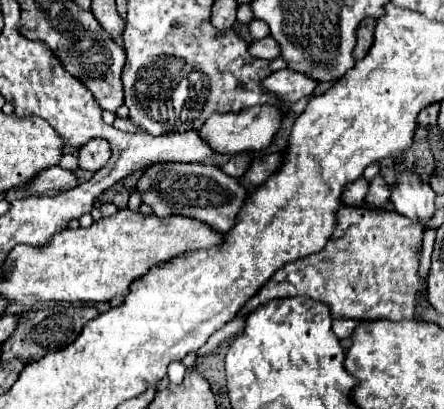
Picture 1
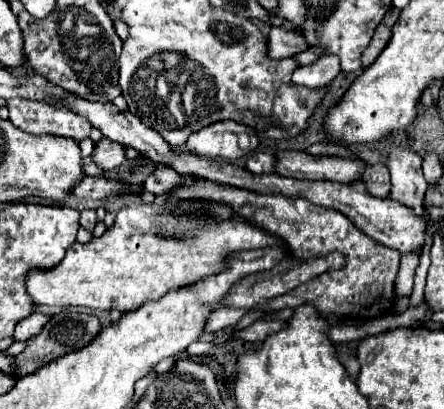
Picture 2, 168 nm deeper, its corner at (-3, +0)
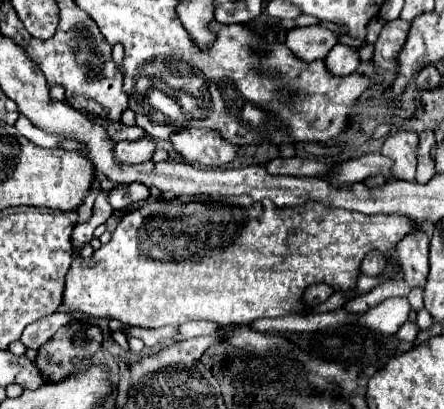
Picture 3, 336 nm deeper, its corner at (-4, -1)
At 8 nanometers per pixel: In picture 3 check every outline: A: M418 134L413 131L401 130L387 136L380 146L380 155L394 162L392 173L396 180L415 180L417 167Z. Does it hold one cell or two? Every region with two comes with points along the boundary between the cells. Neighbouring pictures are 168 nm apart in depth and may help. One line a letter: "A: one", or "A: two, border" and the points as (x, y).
A: one

